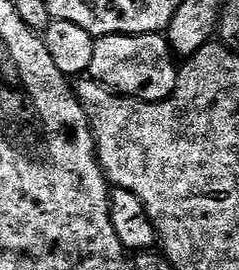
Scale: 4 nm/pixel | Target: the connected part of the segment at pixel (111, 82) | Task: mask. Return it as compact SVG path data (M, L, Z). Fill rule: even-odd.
M162 34L104 35L96 38L90 78L128 99L156 103L167 99L179 80L177 56Z

